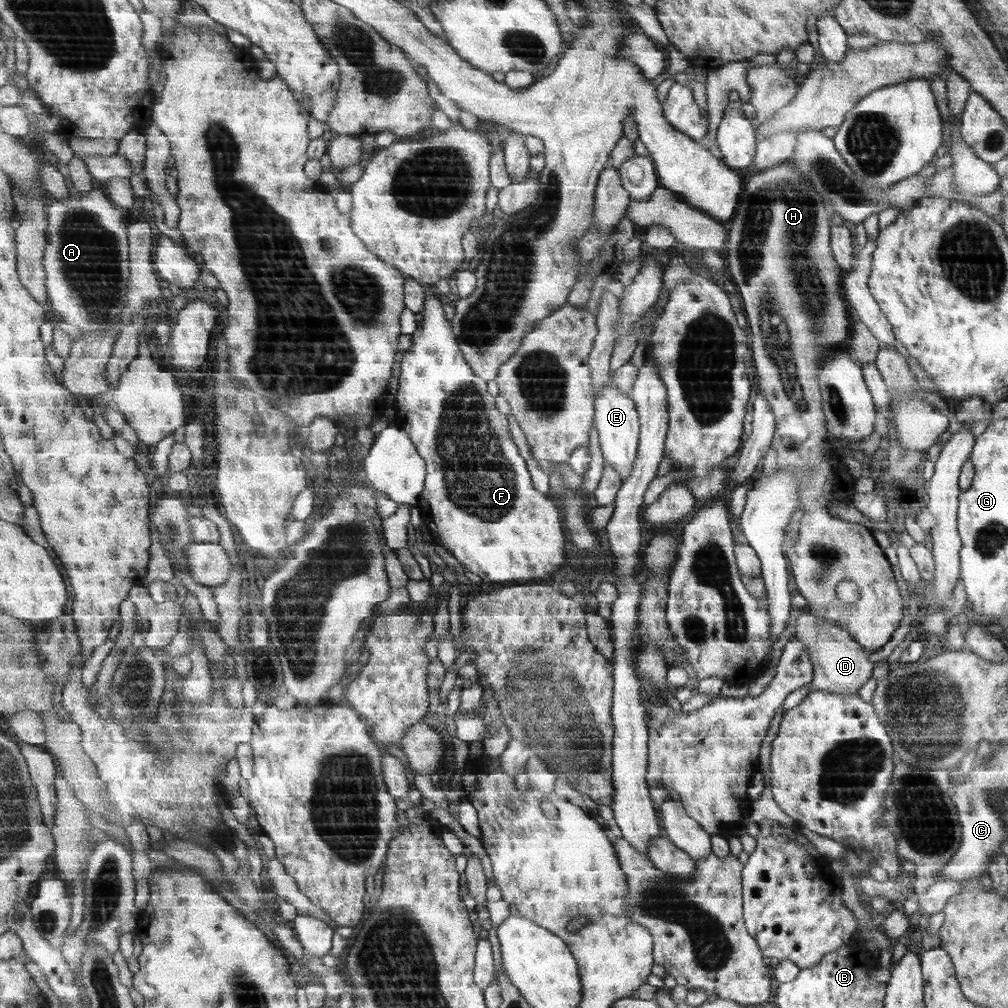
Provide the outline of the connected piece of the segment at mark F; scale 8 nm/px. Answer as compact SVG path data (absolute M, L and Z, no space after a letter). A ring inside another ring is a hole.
M433 290L426 292L425 308L420 314L420 325L417 332L413 334L412 345L404 353L404 357L399 367L399 383L396 398L396 416L397 422L402 430L408 432L412 442L416 443L417 449L422 458L426 462L428 468L428 476L426 478L426 488L422 494L420 504L417 506L421 512L421 517L426 528L430 532L430 536L434 544L443 546L452 556L465 568L469 568L469 572L475 573L483 582L515 582L515 580L533 580L533 578L548 578L559 570L561 564L565 562L565 548L567 548L567 538L565 538L565 530L563 530L563 518L557 506L553 504L554 498L547 498L545 494L541 494L535 489L532 474L529 471L526 459L520 454L517 443L509 432L509 422L507 415L497 410L495 397L487 392L487 381L483 380L464 357L460 347L460 341L454 333L452 322L445 316L443 312L443 302L439 296L437 297Z

